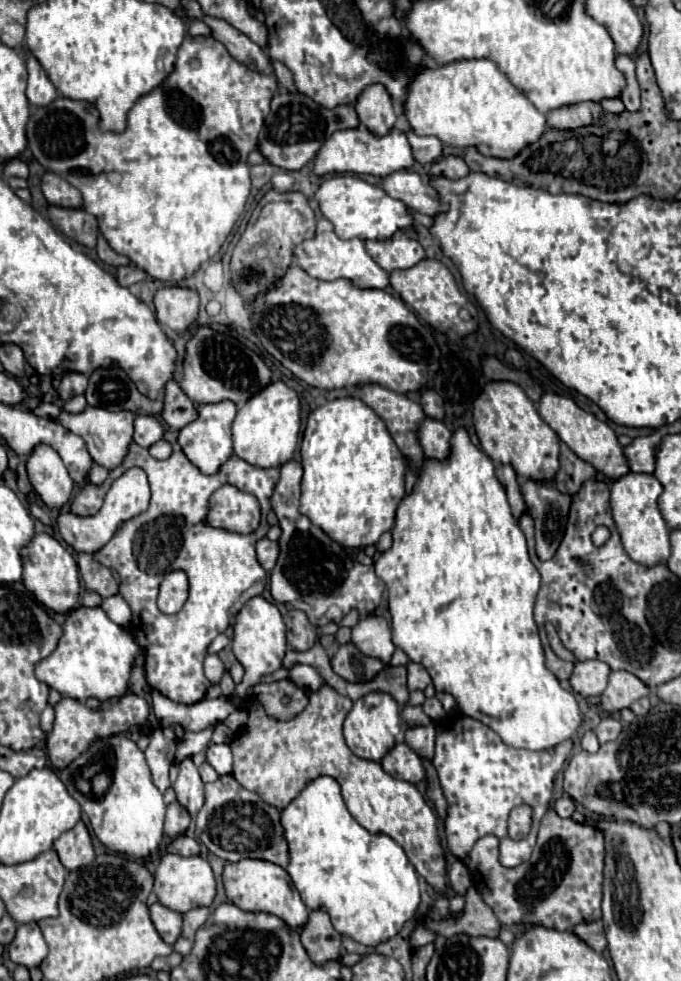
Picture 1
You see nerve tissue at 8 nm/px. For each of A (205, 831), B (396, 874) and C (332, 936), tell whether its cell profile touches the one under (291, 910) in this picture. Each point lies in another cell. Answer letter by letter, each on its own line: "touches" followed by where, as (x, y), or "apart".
A: touches (258, 859)
B: touches (297, 890)
C: touches (305, 922)

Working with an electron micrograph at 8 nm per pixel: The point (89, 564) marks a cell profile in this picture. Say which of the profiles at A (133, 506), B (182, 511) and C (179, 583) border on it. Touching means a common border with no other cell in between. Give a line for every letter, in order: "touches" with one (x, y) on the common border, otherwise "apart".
A: touches (84, 552)
B: touches (111, 569)
C: apart

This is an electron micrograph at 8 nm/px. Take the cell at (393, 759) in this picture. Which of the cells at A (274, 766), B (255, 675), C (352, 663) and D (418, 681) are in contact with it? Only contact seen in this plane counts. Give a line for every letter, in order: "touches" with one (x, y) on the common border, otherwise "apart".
A: touches (394, 776)
B: apart
C: apart
D: apart

